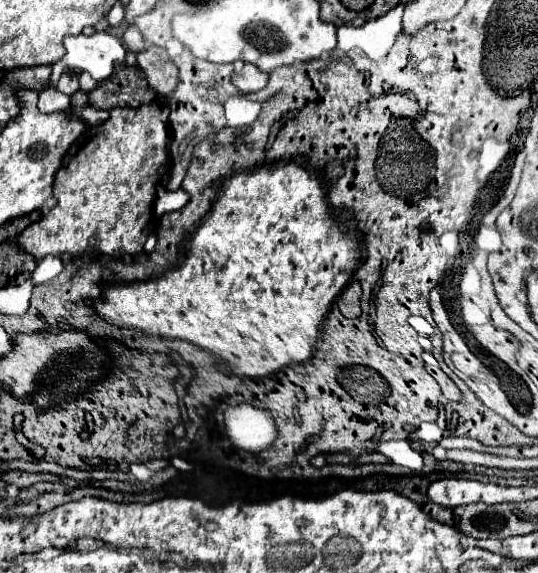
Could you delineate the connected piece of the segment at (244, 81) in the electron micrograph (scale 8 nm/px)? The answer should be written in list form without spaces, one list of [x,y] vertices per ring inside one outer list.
[[[244,65],[240,73],[232,75],[232,85],[242,93],[260,91],[268,81],[268,73],[262,73],[256,65]]]

